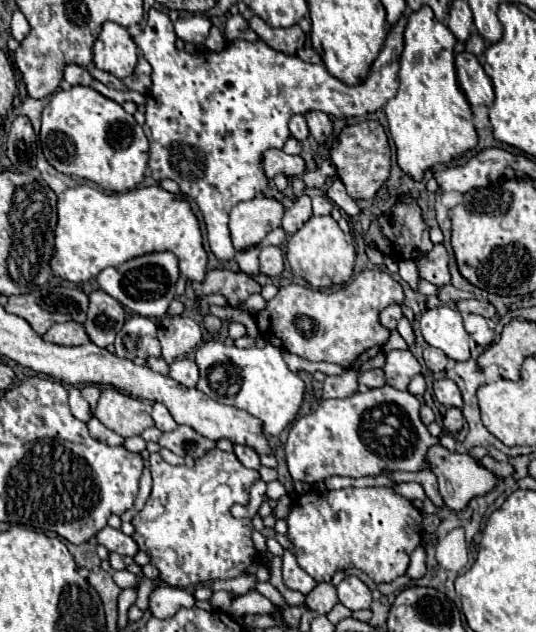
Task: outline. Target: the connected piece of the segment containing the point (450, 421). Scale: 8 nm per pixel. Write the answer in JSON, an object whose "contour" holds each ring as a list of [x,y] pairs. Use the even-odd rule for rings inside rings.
{"contour":[[[448,408],[446,414],[444,414],[442,424],[450,434],[456,434],[464,426],[464,416],[462,416],[462,412],[458,408]]]}

